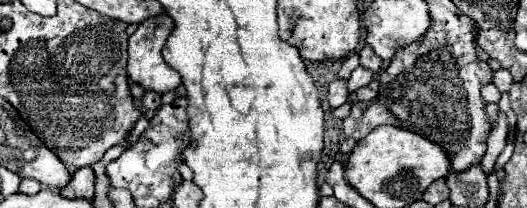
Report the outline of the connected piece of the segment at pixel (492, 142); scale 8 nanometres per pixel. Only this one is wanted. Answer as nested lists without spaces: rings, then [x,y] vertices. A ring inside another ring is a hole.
[[[499,114],[499,120],[495,122],[495,126],[487,138],[487,152],[483,156],[483,170],[485,172],[493,170],[497,156],[505,148],[505,138],[507,138],[507,118],[505,118],[505,114]]]

